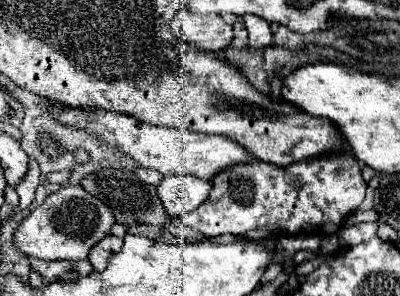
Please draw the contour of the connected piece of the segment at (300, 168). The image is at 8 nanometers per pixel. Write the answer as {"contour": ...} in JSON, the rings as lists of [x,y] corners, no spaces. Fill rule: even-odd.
{"contour":[[[342,153],[342,155],[330,155],[328,159],[326,159],[326,157],[318,157],[318,159],[308,159],[308,161],[302,161],[302,163],[294,163],[294,165],[290,165],[290,167],[274,167],[274,165],[270,165],[270,163],[256,161],[256,163],[252,163],[252,165],[236,165],[236,167],[230,167],[228,171],[222,171],[222,175],[216,175],[216,177],[214,177],[214,187],[212,187],[212,191],[210,191],[208,201],[202,203],[202,207],[198,207],[198,209],[190,211],[188,215],[180,217],[180,221],[182,221],[184,225],[188,225],[188,227],[192,227],[192,229],[196,229],[196,231],[200,231],[200,233],[204,233],[206,237],[216,237],[216,235],[224,235],[224,233],[246,235],[246,233],[252,231],[252,229],[260,229],[260,227],[268,227],[268,225],[276,227],[276,231],[278,231],[278,233],[284,233],[284,235],[302,235],[302,233],[310,233],[310,231],[312,231],[314,235],[330,235],[330,233],[334,235],[334,233],[338,233],[340,227],[344,225],[346,217],[348,217],[350,213],[354,213],[354,211],[360,207],[360,203],[364,201],[364,193],[366,193],[366,183],[364,183],[364,179],[362,179],[360,165],[358,165],[358,161],[356,161],[352,155],[344,155],[344,153]]]}

